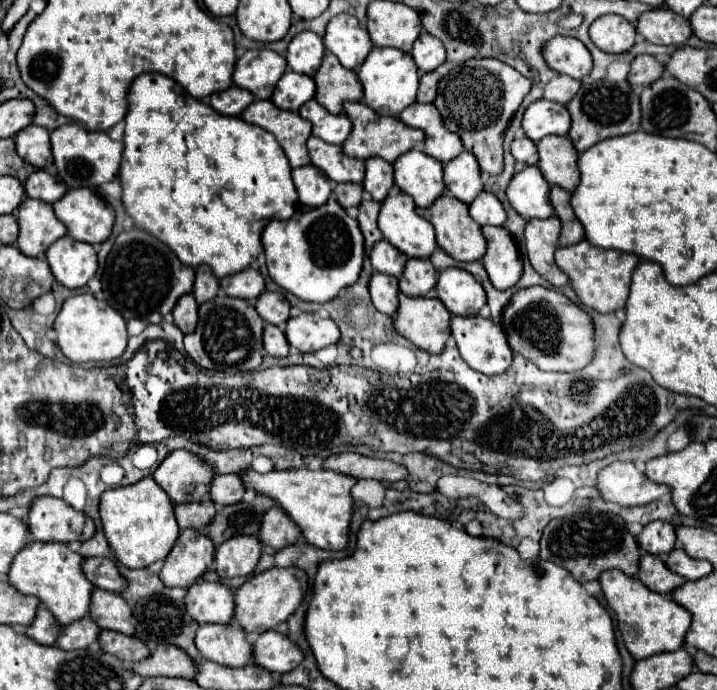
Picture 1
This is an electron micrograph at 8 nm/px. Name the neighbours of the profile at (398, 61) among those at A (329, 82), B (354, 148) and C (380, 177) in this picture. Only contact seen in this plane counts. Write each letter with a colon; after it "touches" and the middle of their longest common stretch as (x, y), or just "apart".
A: touches (360, 84)
B: touches (376, 112)
C: apart

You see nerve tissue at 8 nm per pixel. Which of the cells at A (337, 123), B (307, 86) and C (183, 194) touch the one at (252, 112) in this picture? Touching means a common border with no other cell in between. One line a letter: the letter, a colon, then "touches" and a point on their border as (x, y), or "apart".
A: touches (306, 120)
B: touches (282, 108)
C: touches (275, 138)

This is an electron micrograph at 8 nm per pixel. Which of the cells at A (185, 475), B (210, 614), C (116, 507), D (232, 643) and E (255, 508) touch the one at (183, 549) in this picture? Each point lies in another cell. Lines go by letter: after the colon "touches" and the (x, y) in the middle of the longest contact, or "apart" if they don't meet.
A: apart
B: touches (194, 582)
C: touches (172, 546)
D: apart
E: touches (209, 538)

